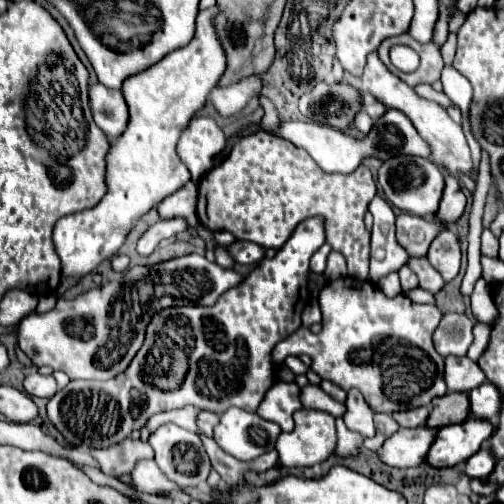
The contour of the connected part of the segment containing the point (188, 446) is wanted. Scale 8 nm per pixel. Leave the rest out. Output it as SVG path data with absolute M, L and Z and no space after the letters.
M164 424L150 436L150 446L156 452L154 460L160 466L160 470L172 482L176 482L182 490L192 488L192 486L200 486L200 484L204 484L208 480L208 474L210 474L212 466L210 466L210 458L206 456L202 440L200 440L198 434L182 430L176 424Z

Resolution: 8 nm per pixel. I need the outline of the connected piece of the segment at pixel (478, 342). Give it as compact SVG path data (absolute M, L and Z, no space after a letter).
M476 322L472 330L472 334L474 335L474 337L472 344L468 349L467 357L472 358L472 360L475 362L478 361L478 359L484 353L489 344L492 328L488 327L490 326L482 324L480 322Z

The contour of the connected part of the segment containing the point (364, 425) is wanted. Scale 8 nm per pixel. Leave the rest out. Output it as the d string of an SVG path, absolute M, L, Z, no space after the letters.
M352 388L348 392L348 398L346 398L346 414L344 414L344 422L350 430L354 430L360 434L363 438L373 437L376 434L374 430L374 410L366 404L364 396Z

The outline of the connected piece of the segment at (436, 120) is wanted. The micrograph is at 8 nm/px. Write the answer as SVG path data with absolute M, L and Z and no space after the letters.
M372 52L366 60L366 68L364 68L364 74L360 78L354 78L354 76L348 76L344 74L344 78L354 84L356 88L362 88L362 92L368 92L372 96L376 96L378 100L382 100L388 108L398 108L402 112L406 112L406 116L410 116L412 124L418 128L418 132L422 134L422 138L430 144L432 148L432 160L440 166L446 166L450 172L454 174L464 174L472 180L476 180L476 174L474 174L474 164L472 164L472 156L470 156L470 148L468 148L468 142L464 138L464 132L462 128L448 116L446 108L442 108L440 104L436 102L430 102L430 100L424 100L420 98L414 88L410 88L408 84L404 84L398 76L394 76L380 60L378 60L378 54Z

